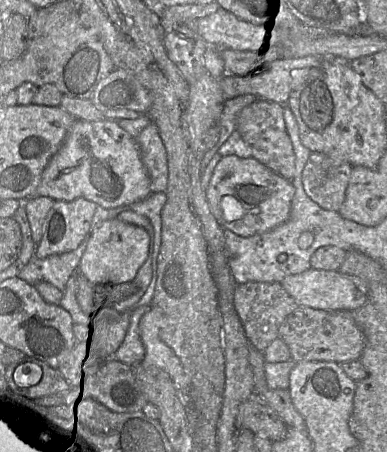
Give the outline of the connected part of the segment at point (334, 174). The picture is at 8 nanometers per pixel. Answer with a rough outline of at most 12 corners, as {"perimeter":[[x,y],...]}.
{"perimeter":[[313,152],[304,191],[323,209],[345,200],[349,163]]}

